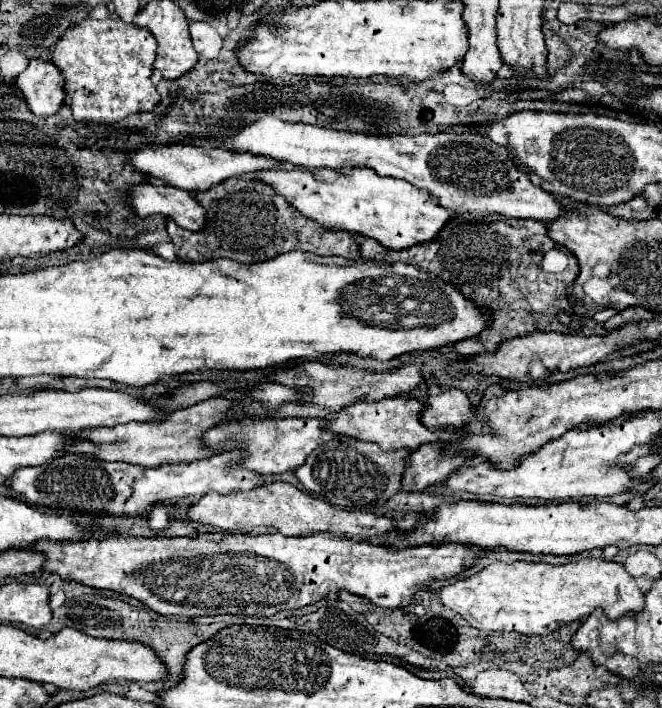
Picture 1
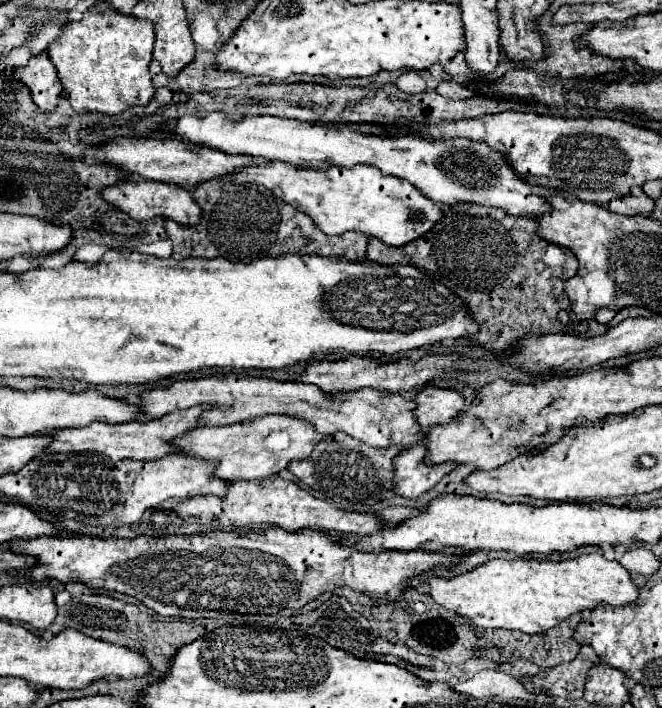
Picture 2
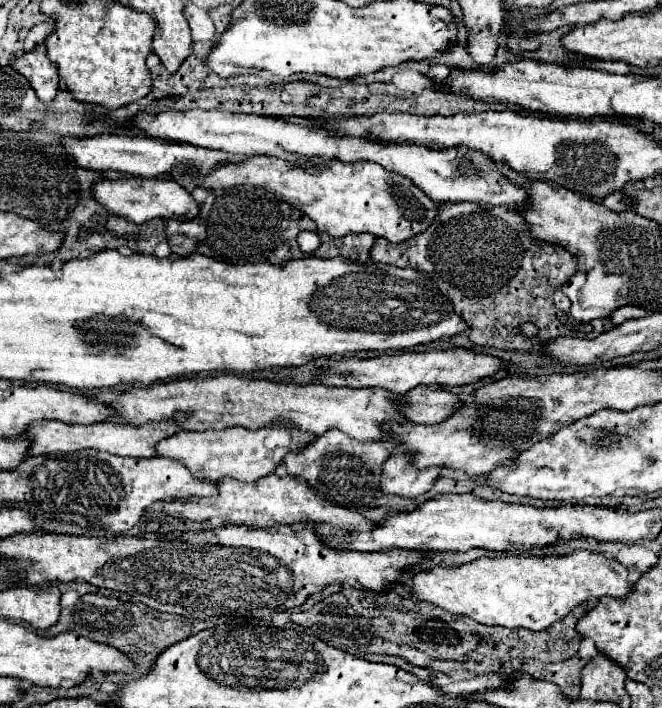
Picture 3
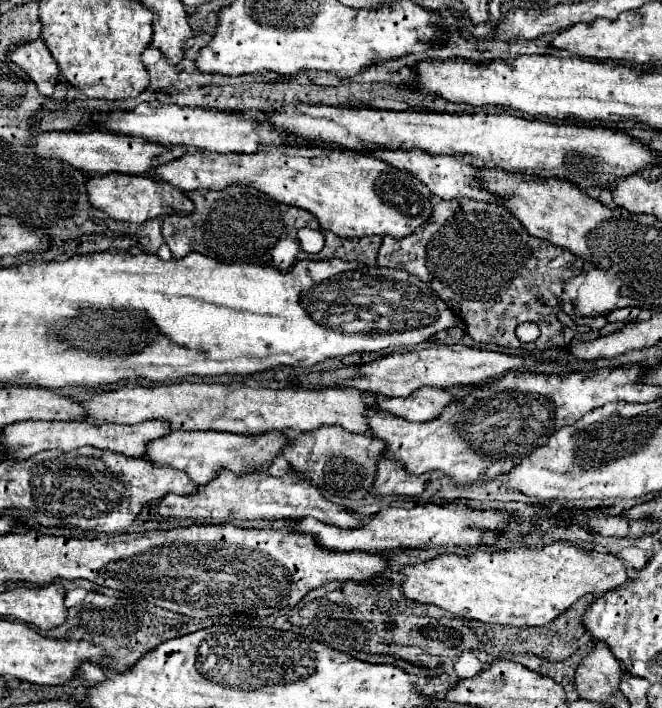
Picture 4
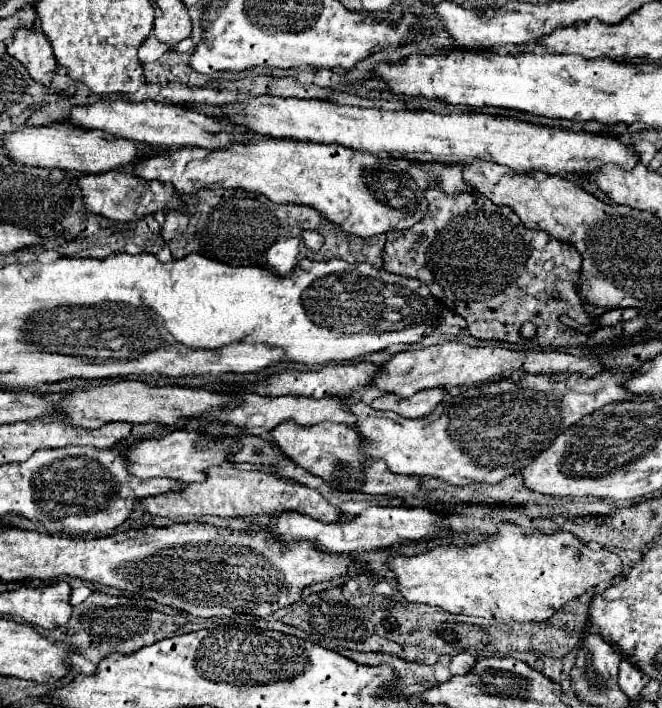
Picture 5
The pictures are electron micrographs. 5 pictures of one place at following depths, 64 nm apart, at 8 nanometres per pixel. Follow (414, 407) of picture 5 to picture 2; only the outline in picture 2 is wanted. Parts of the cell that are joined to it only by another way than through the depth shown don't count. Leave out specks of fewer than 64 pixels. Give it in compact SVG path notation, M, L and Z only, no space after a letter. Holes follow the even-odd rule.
M426 386L414 400L418 402L416 420L422 428L448 424L464 412L464 396L458 390Z

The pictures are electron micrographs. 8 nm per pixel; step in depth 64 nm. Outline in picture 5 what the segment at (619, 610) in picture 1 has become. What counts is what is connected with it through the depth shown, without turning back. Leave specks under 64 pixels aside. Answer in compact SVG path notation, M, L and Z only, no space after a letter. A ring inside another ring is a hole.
M500 524L500 534L478 546L438 546L420 556L388 560L408 600L438 606L450 614L494 618L498 622L544 622L586 590L622 576L622 560L610 550L592 550L570 532L524 536L514 524Z

